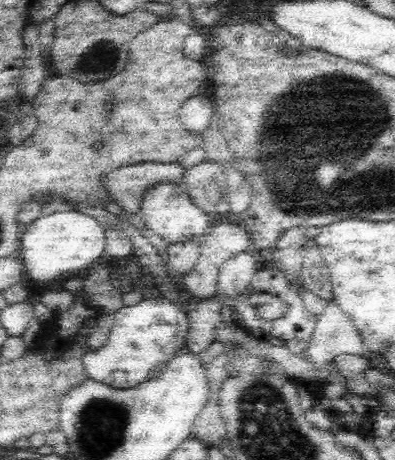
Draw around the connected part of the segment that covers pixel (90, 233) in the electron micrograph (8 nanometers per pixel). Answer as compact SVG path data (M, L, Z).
M75 210L42 214L31 224L22 227L20 241L21 252L17 257L22 263L22 270L37 284L61 280L71 272L105 260L106 236L103 225L92 216Z

